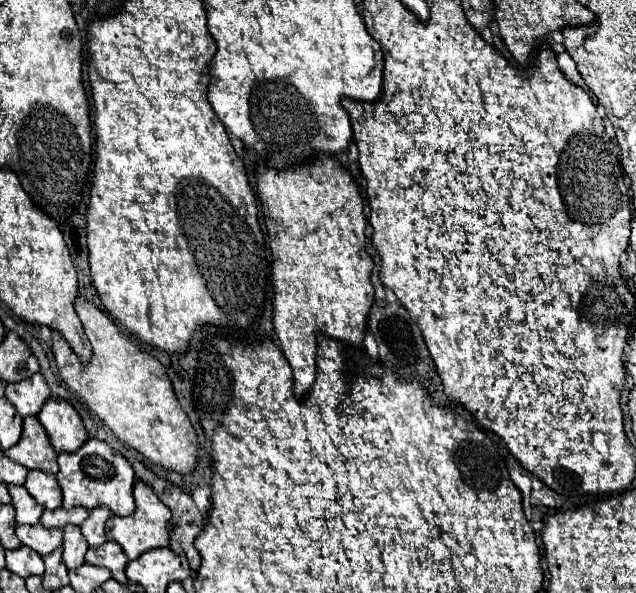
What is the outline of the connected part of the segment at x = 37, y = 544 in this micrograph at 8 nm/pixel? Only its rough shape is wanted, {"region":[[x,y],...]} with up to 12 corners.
{"region":[[16,528],[24,546],[40,556],[62,546],[62,530]]}

